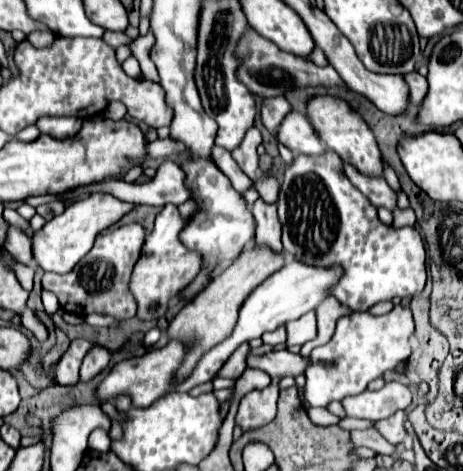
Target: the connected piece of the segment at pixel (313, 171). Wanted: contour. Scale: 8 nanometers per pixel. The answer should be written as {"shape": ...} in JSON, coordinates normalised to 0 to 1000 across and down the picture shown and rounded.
{"shape":[[[704,321],[687,333],[644,329],[626,355],[618,355],[613,389],[600,418],[600,461],[609,473],[613,533],[639,554],[674,567],[739,567],[734,597],[713,614],[713,631],[726,631],[760,660],[795,660],[812,643],[847,639],[851,631],[894,631],[920,605],[920,529],[907,495],[894,482],[851,486],[816,465],[812,439],[752,384],[739,363],[739,342],[721,321]]]}

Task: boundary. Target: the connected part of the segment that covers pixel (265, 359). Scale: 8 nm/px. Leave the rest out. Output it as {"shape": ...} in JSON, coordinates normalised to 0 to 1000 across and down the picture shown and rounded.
{"shape":[[[613,741],[613,745],[587,745],[579,754],[536,749],[531,775],[540,783],[575,788],[583,800],[618,800],[618,796],[639,800],[644,792],[652,792],[661,783],[665,762],[652,762],[648,754],[635,754],[635,749]]]}

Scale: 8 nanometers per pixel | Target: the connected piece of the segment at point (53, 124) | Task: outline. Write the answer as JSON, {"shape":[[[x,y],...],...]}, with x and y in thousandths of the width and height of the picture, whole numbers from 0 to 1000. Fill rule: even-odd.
{"shape":[[[86,248],[82,274],[112,291],[160,291],[173,278],[173,257],[164,248]]]}

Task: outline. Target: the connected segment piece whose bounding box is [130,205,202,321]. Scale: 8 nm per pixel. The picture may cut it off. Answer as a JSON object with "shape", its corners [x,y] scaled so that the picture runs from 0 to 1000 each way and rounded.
{"shape":[[[359,435],[337,456],[333,490],[324,495],[320,512],[307,524],[307,546],[294,558],[289,580],[285,580],[281,618],[289,622],[289,631],[298,639],[298,673],[311,682],[346,677],[363,656],[363,639],[371,631],[380,631],[402,605],[410,605],[415,592],[436,571],[432,537],[410,533],[389,512],[389,490],[393,490],[393,478],[402,478],[402,473],[406,473],[406,465],[389,456],[380,435]]]}

